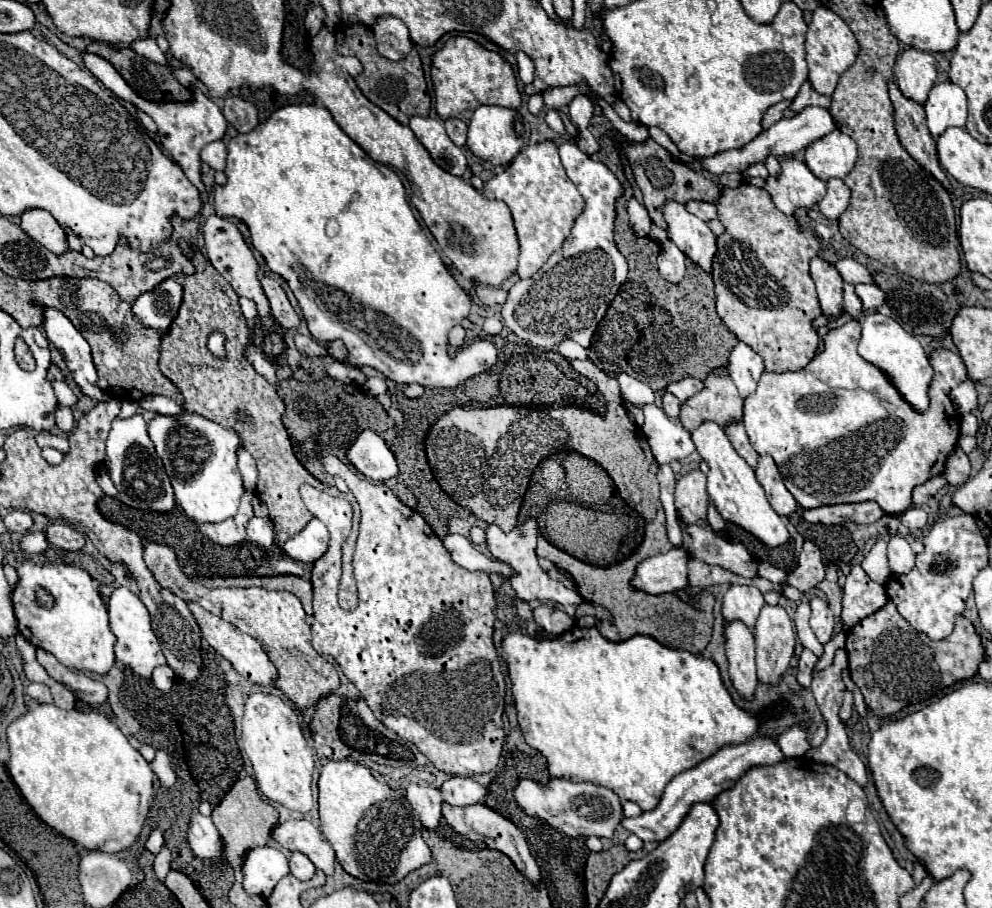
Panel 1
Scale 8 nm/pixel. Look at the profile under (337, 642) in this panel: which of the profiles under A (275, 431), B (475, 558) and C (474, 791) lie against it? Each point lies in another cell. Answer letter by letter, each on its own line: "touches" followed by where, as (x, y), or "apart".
A: touches (319, 490)
B: touches (457, 562)
C: touches (461, 775)

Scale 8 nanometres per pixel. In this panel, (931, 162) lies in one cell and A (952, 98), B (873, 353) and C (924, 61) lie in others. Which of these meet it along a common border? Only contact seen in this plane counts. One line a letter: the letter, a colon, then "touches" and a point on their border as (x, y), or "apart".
A: touches (926, 124)
B: apart
C: touches (906, 96)

